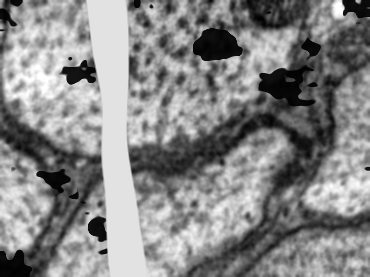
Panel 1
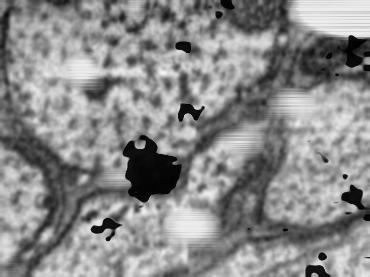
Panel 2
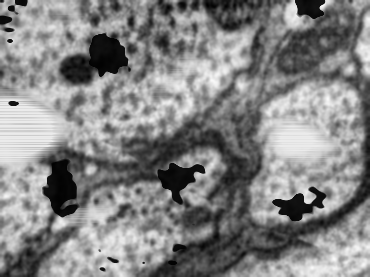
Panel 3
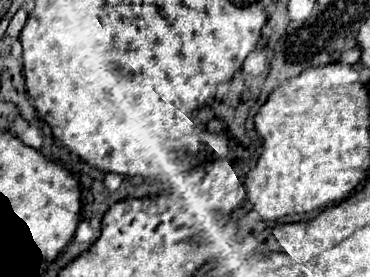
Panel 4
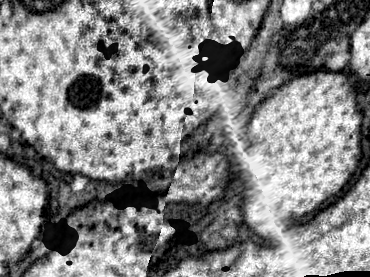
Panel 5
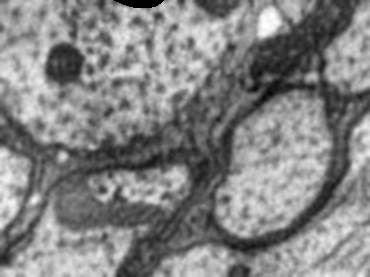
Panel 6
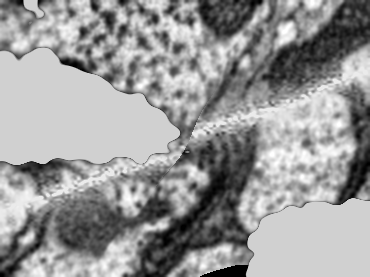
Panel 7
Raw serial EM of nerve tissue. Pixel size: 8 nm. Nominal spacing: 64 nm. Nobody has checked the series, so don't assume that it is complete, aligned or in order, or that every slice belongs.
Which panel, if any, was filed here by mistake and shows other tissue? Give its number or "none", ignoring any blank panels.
none

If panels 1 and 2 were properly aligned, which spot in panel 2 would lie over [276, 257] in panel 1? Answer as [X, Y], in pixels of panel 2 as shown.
[242, 261]

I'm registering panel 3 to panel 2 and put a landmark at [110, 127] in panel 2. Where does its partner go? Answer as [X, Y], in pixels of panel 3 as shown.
[97, 108]

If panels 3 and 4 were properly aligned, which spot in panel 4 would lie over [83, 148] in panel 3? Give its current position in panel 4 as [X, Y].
[107, 163]

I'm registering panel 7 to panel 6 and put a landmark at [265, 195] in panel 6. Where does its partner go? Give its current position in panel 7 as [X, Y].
[295, 192]

